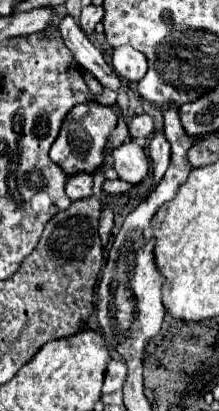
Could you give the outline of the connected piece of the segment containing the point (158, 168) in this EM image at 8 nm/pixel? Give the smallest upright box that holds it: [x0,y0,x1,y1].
[149,132,171,186]

